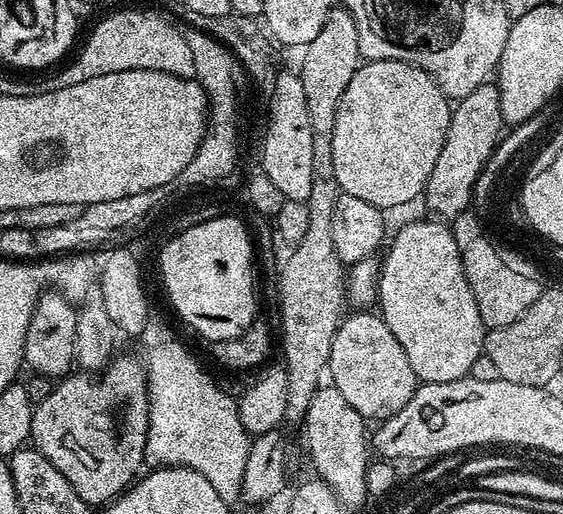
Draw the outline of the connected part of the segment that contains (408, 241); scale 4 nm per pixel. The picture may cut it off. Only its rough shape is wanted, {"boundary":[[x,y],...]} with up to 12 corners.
{"boundary":[[447,222],[406,224],[378,307],[420,383],[458,381],[486,328]]}

